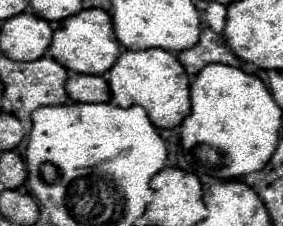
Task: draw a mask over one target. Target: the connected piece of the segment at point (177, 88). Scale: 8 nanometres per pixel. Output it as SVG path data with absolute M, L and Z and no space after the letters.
M162 48L146 50L124 50L118 62L108 72L108 82L112 90L112 102L126 106L142 106L156 128L174 128L190 112L190 92L188 74L172 52Z

